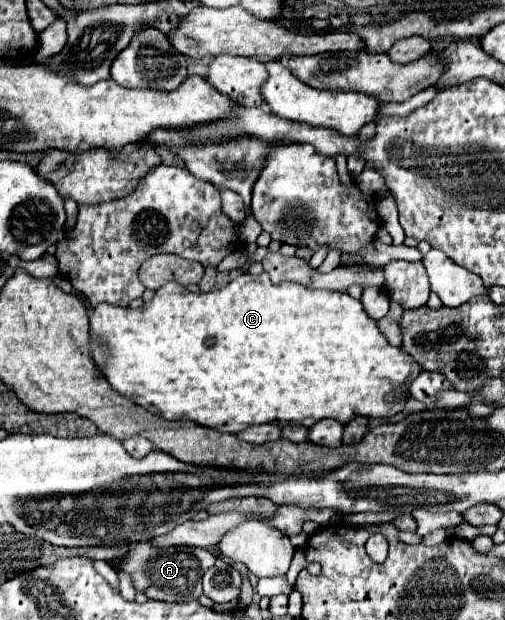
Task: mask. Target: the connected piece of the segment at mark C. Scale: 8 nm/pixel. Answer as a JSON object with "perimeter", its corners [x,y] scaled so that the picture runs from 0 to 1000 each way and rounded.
{"perimeter":[[[525,439],[513,445],[473,442],[446,465],[418,468],[410,474],[382,474],[350,455],[331,455],[327,461],[319,461],[307,471],[307,481],[299,487],[283,490],[279,497],[263,500],[263,497],[200,490],[180,503],[176,519],[180,519],[180,542],[188,548],[204,548],[204,555],[208,555],[208,561],[184,558],[184,577],[188,577],[192,590],[200,590],[216,619],[236,635],[267,645],[275,655],[283,655],[295,665],[315,668],[331,677],[382,677],[398,687],[410,687],[410,690],[434,694],[434,697],[453,697],[453,700],[469,700],[505,684],[545,684],[545,687],[600,684],[604,690],[612,690],[640,674],[659,674],[675,684],[691,684],[707,671],[723,671],[723,674],[778,671],[794,661],[798,648],[806,645],[806,619],[814,619],[822,613],[822,594],[826,594],[826,603],[838,600],[838,594],[822,584],[822,577],[814,577],[798,561],[782,561],[762,548],[762,542],[747,529],[747,519],[739,513],[731,513],[727,503],[719,500],[715,484],[695,481],[687,471],[612,468],[612,465],[604,465],[596,458],[580,458],[580,455],[560,455],[556,461],[541,461]]]}

